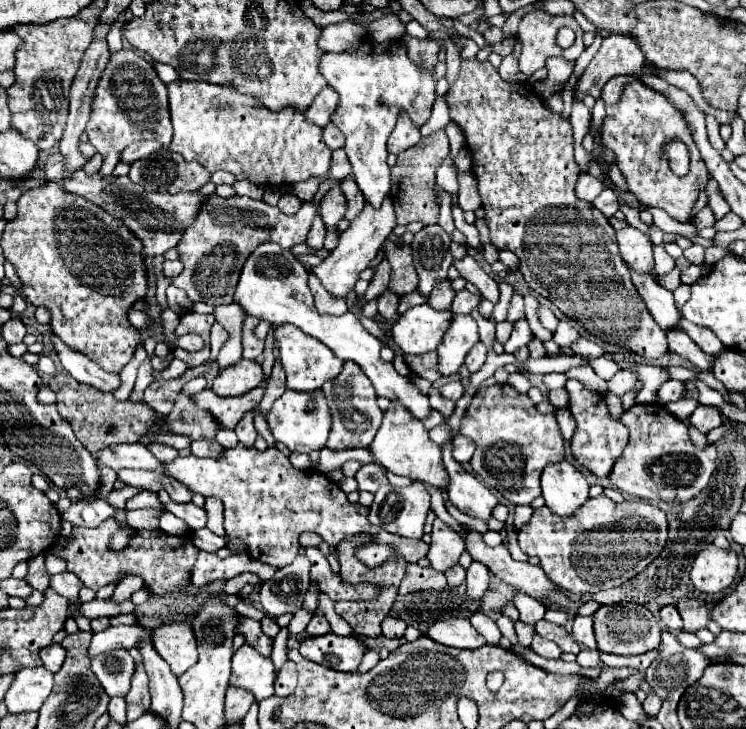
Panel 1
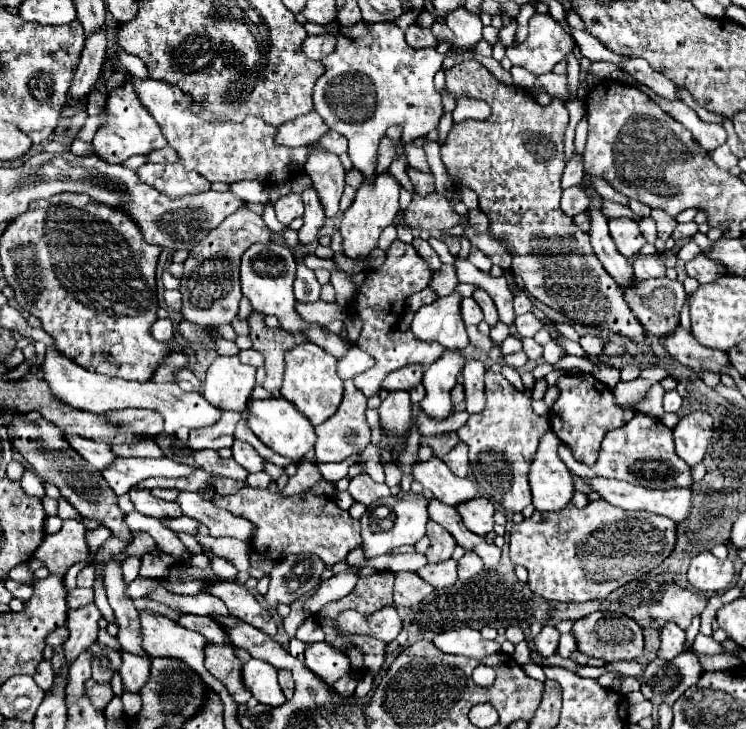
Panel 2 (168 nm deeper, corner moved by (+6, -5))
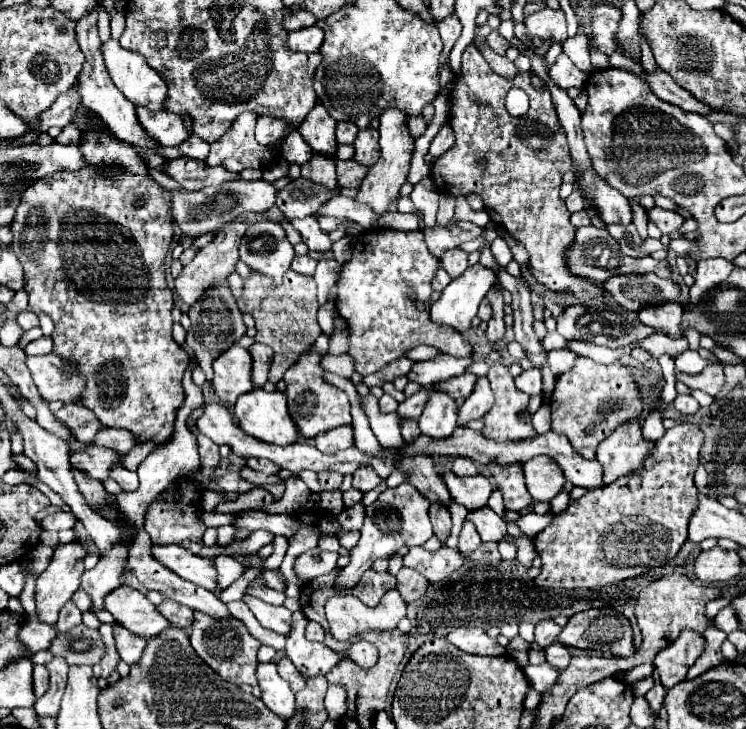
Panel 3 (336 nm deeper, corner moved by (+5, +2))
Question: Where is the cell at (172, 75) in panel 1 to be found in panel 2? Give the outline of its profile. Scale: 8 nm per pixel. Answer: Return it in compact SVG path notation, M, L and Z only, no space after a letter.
M117 42L113 44L113 48L117 50L117 56L119 56L119 62L127 68L127 72L129 74L133 74L133 76L137 76L137 78L141 78L141 80L147 80L149 78L149 74L147 74L147 68L143 66L143 62L137 58L137 56L129 56L129 54L125 54L119 46L117 46Z

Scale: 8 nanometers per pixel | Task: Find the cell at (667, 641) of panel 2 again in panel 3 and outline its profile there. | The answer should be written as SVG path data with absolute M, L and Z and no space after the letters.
M682 631L682 635L678 637L678 643L670 643L670 647L662 649L656 655L654 665L660 675L660 683L666 689L684 681L688 669L694 665L694 661L704 651L704 643L706 643L704 637L698 639L694 631Z

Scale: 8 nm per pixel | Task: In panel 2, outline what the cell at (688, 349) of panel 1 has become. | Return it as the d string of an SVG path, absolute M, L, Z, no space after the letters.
M643 280L637 294L625 294L633 314L647 332L663 340L679 326L679 312L685 304L685 288L679 280Z

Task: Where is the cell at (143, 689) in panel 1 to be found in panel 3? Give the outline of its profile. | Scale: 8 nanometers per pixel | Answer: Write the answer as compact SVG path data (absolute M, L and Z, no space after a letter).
M114 623L112 625L114 629L114 639L116 639L116 649L118 649L118 655L128 663L136 663L146 647L146 639L142 639L140 635L136 633L130 633L126 627Z

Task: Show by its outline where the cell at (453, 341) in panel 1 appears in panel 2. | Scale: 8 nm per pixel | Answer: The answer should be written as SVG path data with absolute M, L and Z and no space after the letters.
M445 350L441 358L437 358L423 376L425 386L425 400L421 402L421 408L433 416L433 418L447 418L453 410L449 392L457 384L457 376L461 374L465 366L465 358L459 350Z

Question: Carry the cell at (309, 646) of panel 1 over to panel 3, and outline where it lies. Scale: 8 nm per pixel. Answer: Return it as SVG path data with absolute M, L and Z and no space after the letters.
M295 611L292 614L292 633L288 635L286 655L296 665L296 669L304 677L326 675L334 663L338 663L338 655L330 651L324 643L312 643L304 637L304 630L308 623L304 613Z

